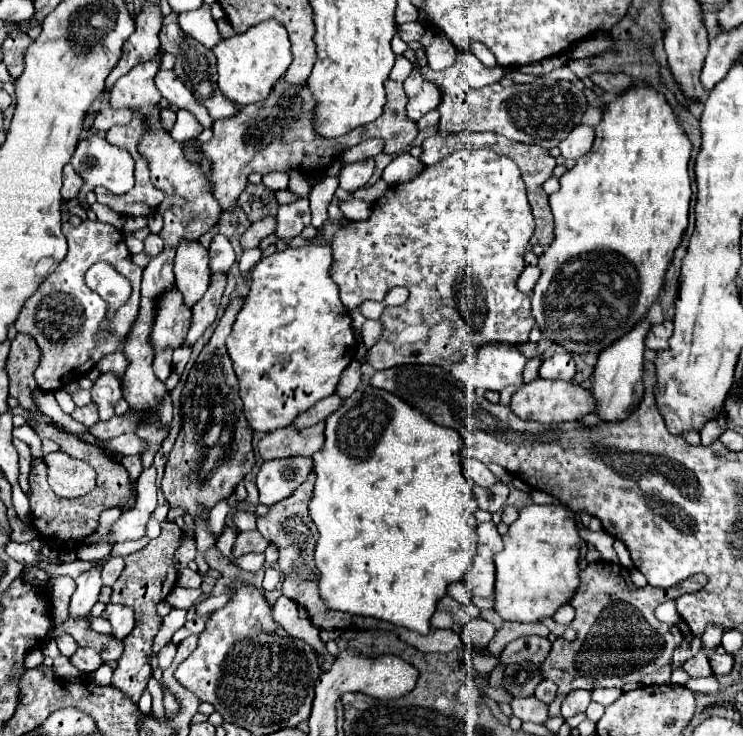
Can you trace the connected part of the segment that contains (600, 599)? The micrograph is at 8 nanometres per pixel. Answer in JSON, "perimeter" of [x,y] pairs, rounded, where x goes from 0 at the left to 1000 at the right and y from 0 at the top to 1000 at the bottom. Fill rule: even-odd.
{"perimeter":[[[810,760],[802,765],[791,765],[791,770],[781,776],[781,798],[767,817],[767,822],[775,827],[773,844],[764,849],[751,849],[746,841],[732,841],[740,860],[751,865],[743,876],[738,895],[729,901],[729,920],[743,923],[751,931],[751,944],[738,958],[738,974],[754,971],[754,955],[773,936],[797,939],[797,931],[840,933],[843,928],[902,928],[904,887],[918,874],[918,863],[913,852],[899,852],[896,846],[886,844],[880,827],[899,814],[942,803],[950,789],[953,784],[948,779],[939,779],[899,800],[878,795],[859,800],[848,789],[843,770]],[[762,855],[773,855],[773,871],[756,865]]]}

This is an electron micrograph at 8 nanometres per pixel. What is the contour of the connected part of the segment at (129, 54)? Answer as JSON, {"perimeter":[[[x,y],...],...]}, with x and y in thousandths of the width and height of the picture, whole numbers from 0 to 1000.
{"perimeter":[[[194,1],[191,15],[183,23],[183,42],[167,58],[167,64],[164,64],[164,80],[151,94],[151,99],[143,105],[143,121],[140,124],[148,124],[153,118],[153,113],[164,102],[170,102],[180,88],[202,83],[202,80],[210,77],[213,64],[215,64],[215,56],[213,56],[215,34],[218,34],[215,10]]]}

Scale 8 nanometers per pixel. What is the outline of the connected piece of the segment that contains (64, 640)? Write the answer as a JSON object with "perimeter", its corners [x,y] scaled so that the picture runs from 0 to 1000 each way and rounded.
{"perimeter":[[[86,863],[86,865],[75,868],[75,874],[78,874],[81,887],[83,887],[83,890],[89,890],[89,893],[97,893],[97,890],[100,890],[100,882],[105,882],[102,871],[100,871],[94,863]]]}

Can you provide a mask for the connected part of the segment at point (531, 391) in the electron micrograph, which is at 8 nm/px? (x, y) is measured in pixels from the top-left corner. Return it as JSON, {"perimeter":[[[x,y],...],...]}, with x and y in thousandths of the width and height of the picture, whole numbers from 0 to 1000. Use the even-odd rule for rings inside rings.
{"perimeter":[[[719,515],[716,520],[703,523],[689,537],[686,556],[692,558],[692,564],[697,564],[703,569],[713,569],[713,572],[740,577],[740,575],[756,575],[756,572],[775,572],[775,569],[786,567],[789,561],[799,561],[802,550],[799,550],[799,542],[794,539],[794,531],[783,529],[781,523],[754,518],[754,515],[748,515],[748,518]]]}

